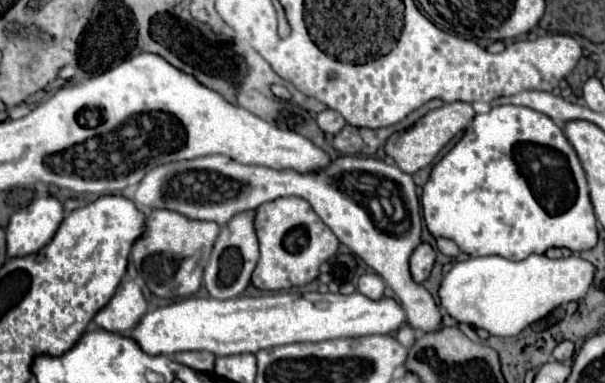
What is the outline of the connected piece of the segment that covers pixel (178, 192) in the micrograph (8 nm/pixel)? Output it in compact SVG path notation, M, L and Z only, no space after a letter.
M215 154L155 166L133 192L133 200L145 210L165 208L185 214L189 220L209 220L219 226L227 224L239 212L255 210L281 196L305 198L317 216L333 230L339 242L383 276L401 300L409 326L423 334L443 328L441 312L433 296L423 284L415 282L409 272L409 256L421 244L423 222L415 182L399 166L391 166L377 158L341 156L317 174L299 174L293 170L277 172L267 166L245 166L227 156Z

